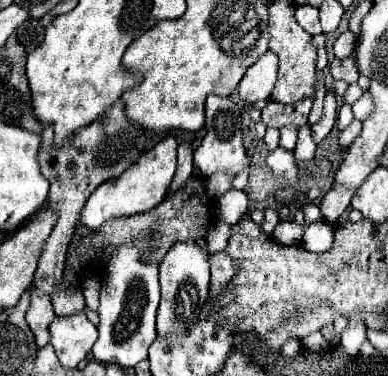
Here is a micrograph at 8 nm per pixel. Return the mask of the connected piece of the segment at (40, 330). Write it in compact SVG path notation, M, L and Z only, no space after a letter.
M33 288L31 290L31 304L29 304L29 310L25 314L25 320L31 328L31 332L35 334L39 348L43 348L49 342L49 330L47 328L49 328L53 318L55 318L55 312L53 312L49 296L45 292L41 292L39 288Z

